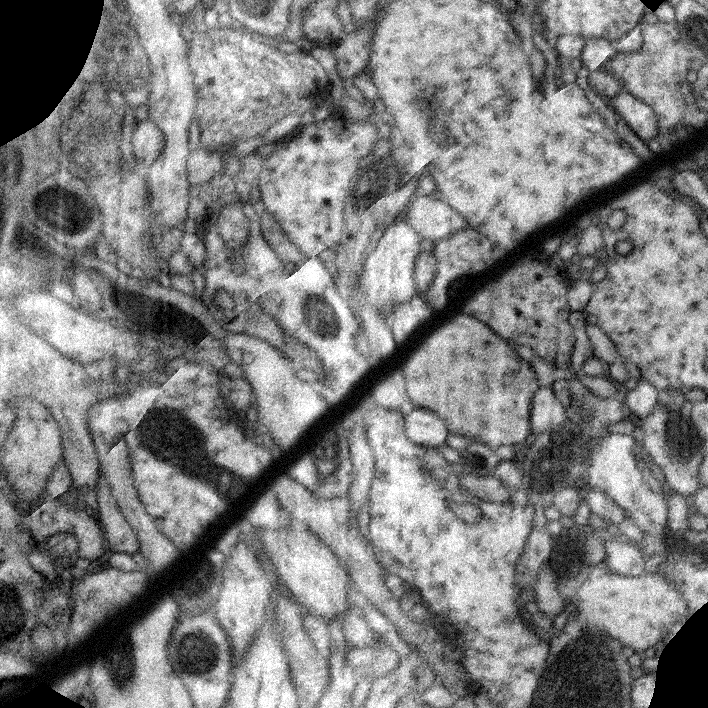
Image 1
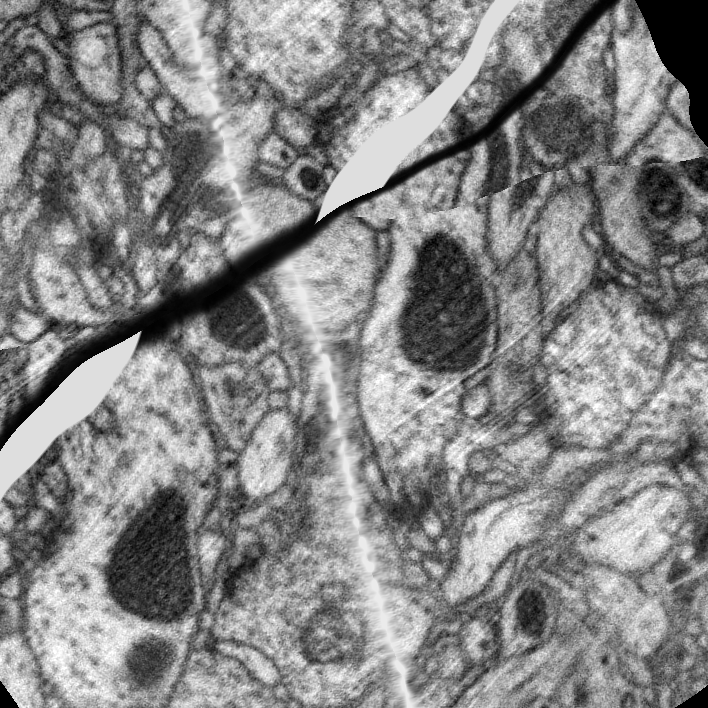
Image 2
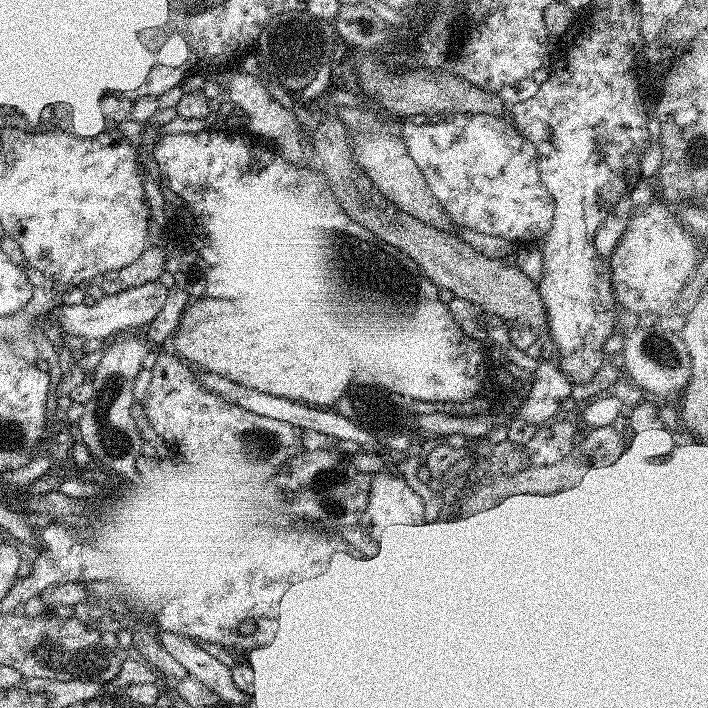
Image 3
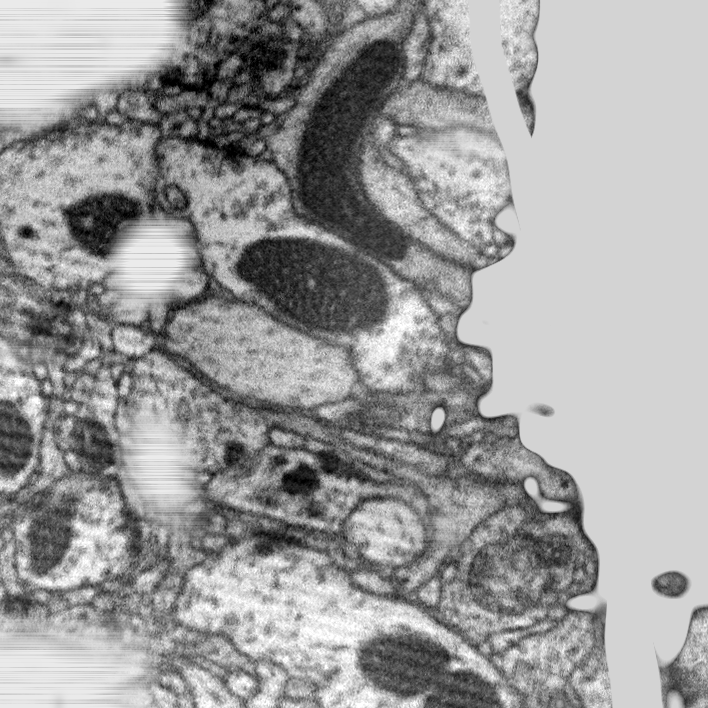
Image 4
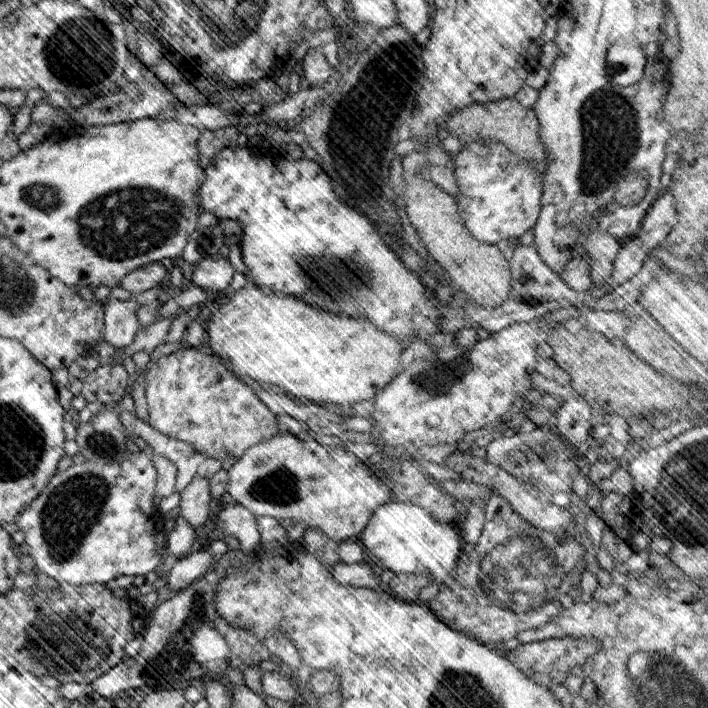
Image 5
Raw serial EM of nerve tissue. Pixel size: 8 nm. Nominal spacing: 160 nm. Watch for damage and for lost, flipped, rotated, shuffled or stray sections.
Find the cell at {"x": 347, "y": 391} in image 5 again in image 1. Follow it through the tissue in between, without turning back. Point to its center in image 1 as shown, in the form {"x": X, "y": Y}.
{"x": 459, "y": 367}

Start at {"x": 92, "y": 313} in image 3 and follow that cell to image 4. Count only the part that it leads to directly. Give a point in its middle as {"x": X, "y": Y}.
{"x": 132, "y": 309}

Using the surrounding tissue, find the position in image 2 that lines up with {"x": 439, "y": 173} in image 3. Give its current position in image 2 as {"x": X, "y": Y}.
{"x": 577, "y": 321}

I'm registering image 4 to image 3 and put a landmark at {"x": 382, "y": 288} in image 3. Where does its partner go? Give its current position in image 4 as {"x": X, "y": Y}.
{"x": 358, "y": 292}

